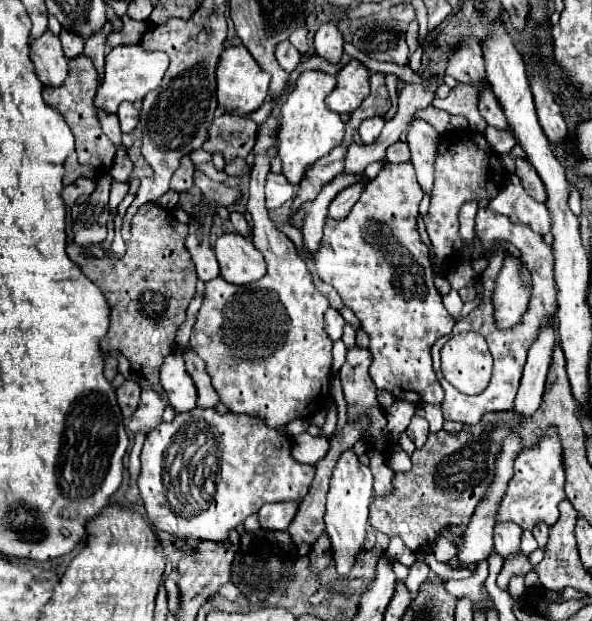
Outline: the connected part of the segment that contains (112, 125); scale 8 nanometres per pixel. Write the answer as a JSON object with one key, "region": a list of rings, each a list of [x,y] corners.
{"region":[[[97,111],[97,115],[99,115],[99,119],[101,119],[103,131],[109,135],[109,139],[113,141],[113,145],[115,145],[117,149],[121,149],[123,143],[121,143],[121,129],[119,129],[119,119],[117,119],[117,115],[115,115],[115,113],[105,113],[105,111]]]}

